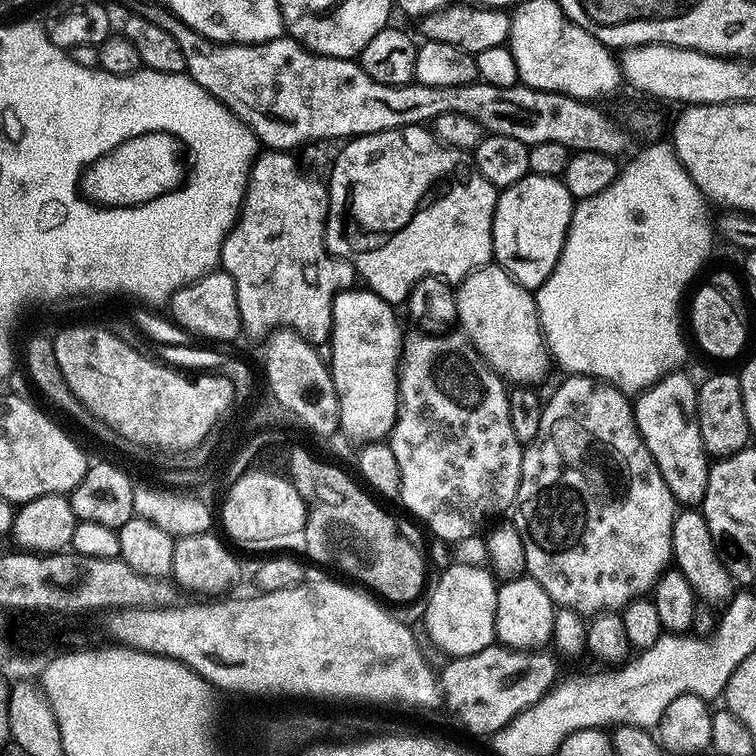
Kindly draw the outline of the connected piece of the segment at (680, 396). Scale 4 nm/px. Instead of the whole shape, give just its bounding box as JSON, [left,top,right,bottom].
[634,370,710,506]

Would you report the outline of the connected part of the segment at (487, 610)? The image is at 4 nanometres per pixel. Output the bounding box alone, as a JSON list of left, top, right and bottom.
[424,562,498,657]

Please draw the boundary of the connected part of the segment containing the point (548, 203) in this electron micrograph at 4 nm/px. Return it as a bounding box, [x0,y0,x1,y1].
[492,172,575,290]

